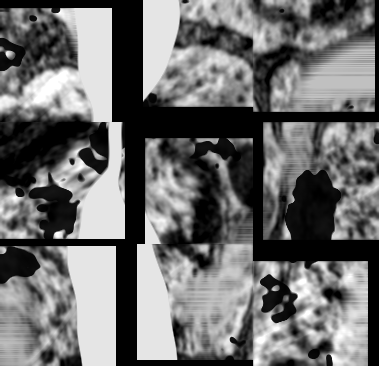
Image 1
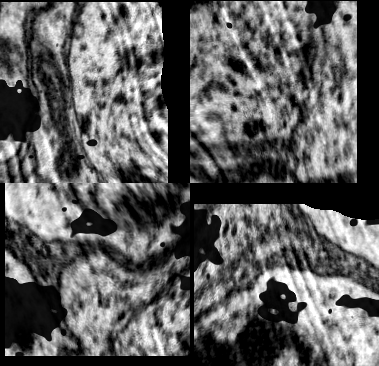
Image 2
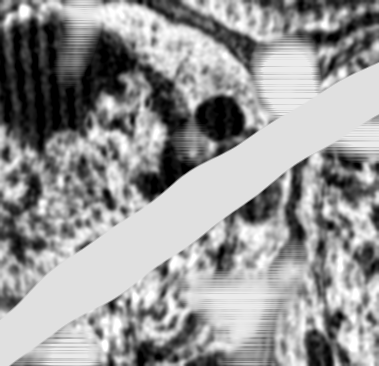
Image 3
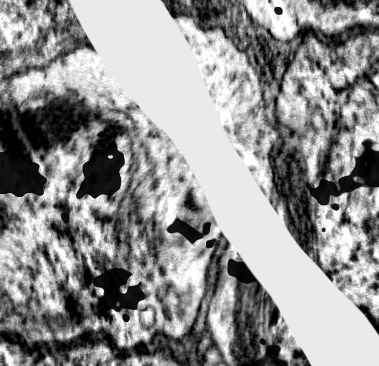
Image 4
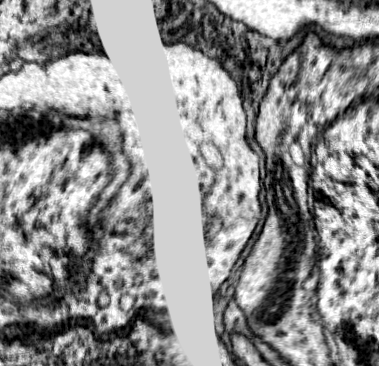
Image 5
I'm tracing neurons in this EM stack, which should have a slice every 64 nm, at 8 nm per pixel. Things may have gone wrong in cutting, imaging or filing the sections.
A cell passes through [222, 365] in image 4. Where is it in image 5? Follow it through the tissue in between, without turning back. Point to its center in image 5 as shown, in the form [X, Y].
[233, 319]

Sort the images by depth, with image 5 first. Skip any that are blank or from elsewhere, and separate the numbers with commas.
5, 4, 2, 1, 3

